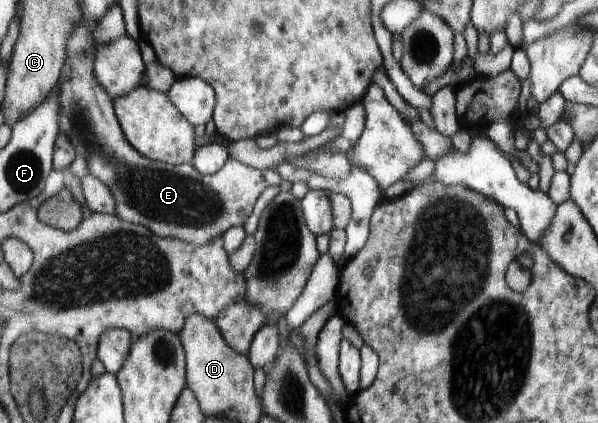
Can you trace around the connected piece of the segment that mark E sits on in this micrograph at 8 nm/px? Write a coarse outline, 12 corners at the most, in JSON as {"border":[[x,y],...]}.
{"border":[[75,21],[58,133],[116,215],[206,245],[242,227],[276,170],[146,159]]}

